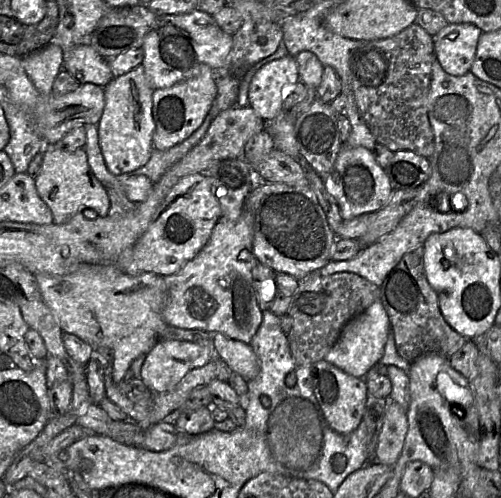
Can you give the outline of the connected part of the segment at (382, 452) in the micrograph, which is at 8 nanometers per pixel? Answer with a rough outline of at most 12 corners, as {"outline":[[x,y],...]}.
{"outline":[[387,399],[375,461],[394,466],[408,430],[407,409]]}

